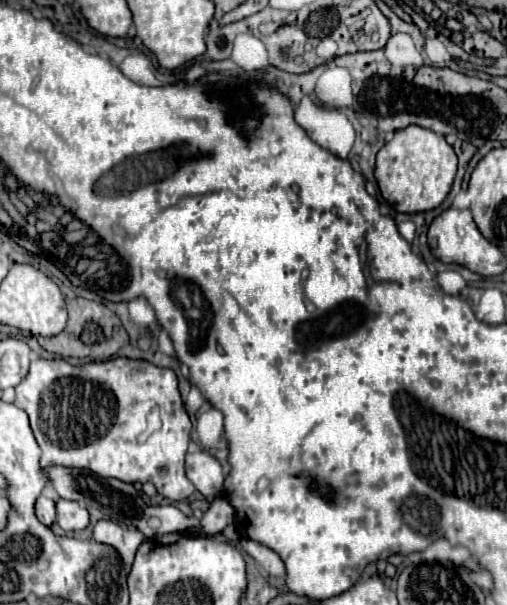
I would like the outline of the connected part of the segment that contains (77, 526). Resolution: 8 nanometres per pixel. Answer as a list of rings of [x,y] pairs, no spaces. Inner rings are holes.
[[[58,500],[56,502],[58,510],[58,526],[62,526],[66,532],[80,532],[90,526],[90,514],[84,506],[72,500]]]

